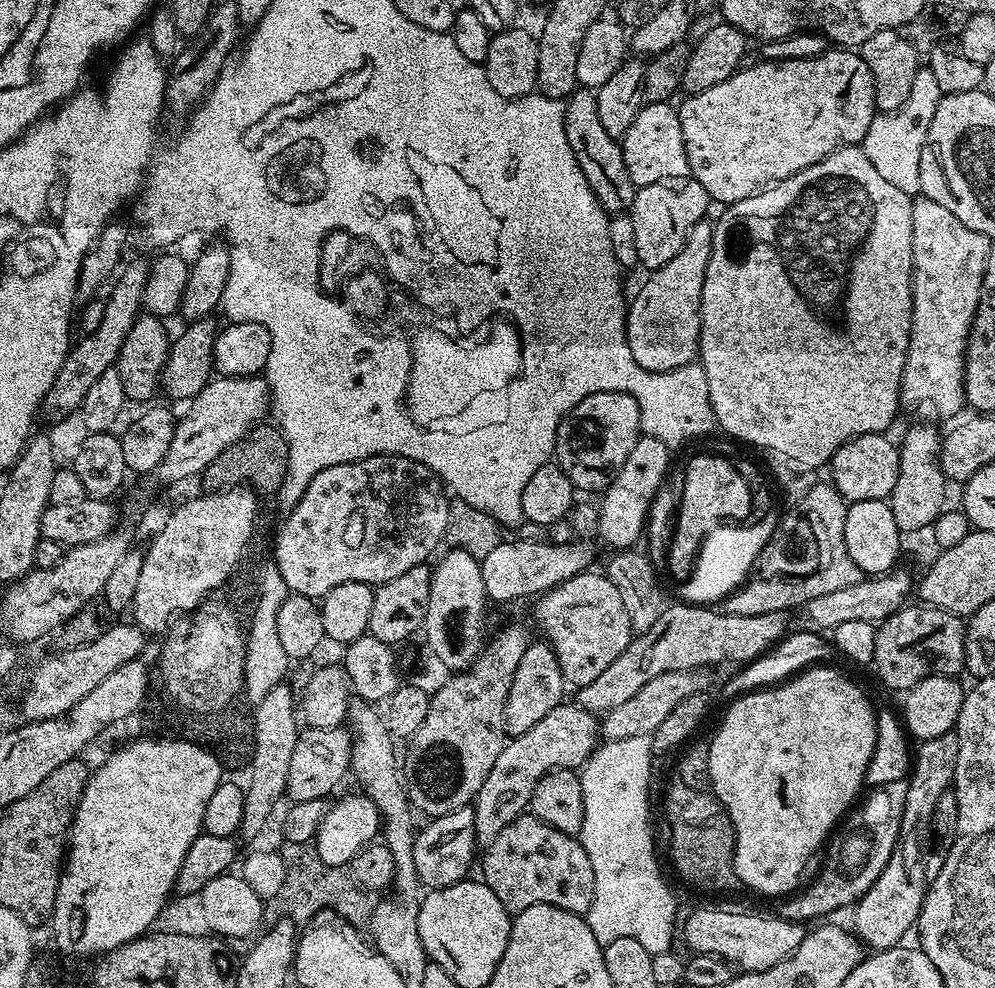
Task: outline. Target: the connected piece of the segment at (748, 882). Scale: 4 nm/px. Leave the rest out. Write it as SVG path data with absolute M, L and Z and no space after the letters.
M812 666L807 670L775 685L769 686L763 692L750 694L750 698L741 701L731 701L728 704L728 713L716 732L716 737L711 737L709 746L709 781L711 791L717 800L728 810L728 816L732 819L732 825L736 831L736 853L734 854L734 866L741 885L746 889L753 888L756 892L765 892L768 896L780 896L791 893L801 883L800 875L804 872L804 866L811 862L812 855L820 848L824 839L829 839L828 831L840 820L840 815L852 804L852 799L860 792L860 787L865 787L864 775L868 769L870 758L874 754L876 745L876 718L877 709L864 704L864 692L856 688L856 684L848 676L835 672L828 666Z

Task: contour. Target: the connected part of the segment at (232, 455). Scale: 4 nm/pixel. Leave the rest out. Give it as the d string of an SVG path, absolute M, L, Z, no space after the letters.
M261 422L251 428L232 446L226 446L214 462L202 474L202 480L212 484L208 486L247 486L257 494L263 492L279 493L282 478L288 465L288 443L280 429L268 422Z

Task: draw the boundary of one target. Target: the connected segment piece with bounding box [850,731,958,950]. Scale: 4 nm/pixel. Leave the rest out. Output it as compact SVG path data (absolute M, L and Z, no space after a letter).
M955 731L938 734L938 738L919 741L914 752L914 763L910 769L910 779L906 790L906 802L900 819L900 832L896 844L892 847L890 858L878 874L878 878L866 890L866 894L856 901L852 912L851 931L861 945L872 950L895 948L909 931L915 929L920 911L924 905L924 895L930 887L930 878L926 874L924 858L930 844L934 806L938 798L953 787L958 766L958 738Z

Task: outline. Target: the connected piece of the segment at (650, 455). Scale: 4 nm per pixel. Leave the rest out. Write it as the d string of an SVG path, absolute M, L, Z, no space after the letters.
M641 435L634 450L630 450L630 458L626 458L622 470L618 470L610 486L599 497L595 531L600 532L606 543L613 544L613 549L631 549L636 544L635 540L645 535L651 503L659 488L666 483L667 476L664 475L668 472L668 452L669 445L663 444L658 438Z

